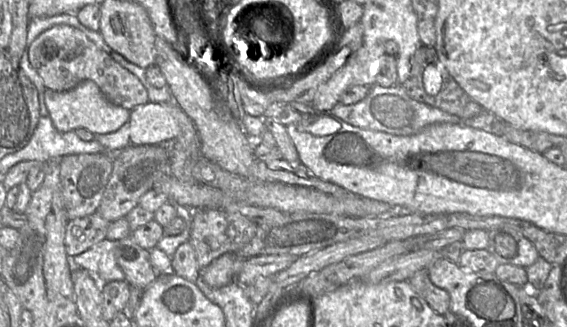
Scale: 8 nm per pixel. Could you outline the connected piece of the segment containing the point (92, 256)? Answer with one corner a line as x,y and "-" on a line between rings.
104,239
79,255
69,256
70,274
76,264
95,276
101,284
125,281
125,275
115,258
115,244
115,241

